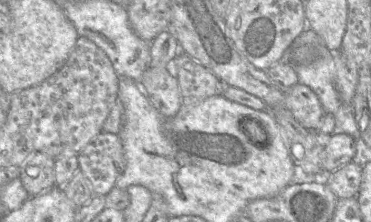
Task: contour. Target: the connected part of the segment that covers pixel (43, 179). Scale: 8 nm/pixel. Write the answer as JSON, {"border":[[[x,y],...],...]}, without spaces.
{"border":[[[33,152],[20,166],[19,179],[29,194],[34,197],[55,186],[55,159],[42,152]]]}

